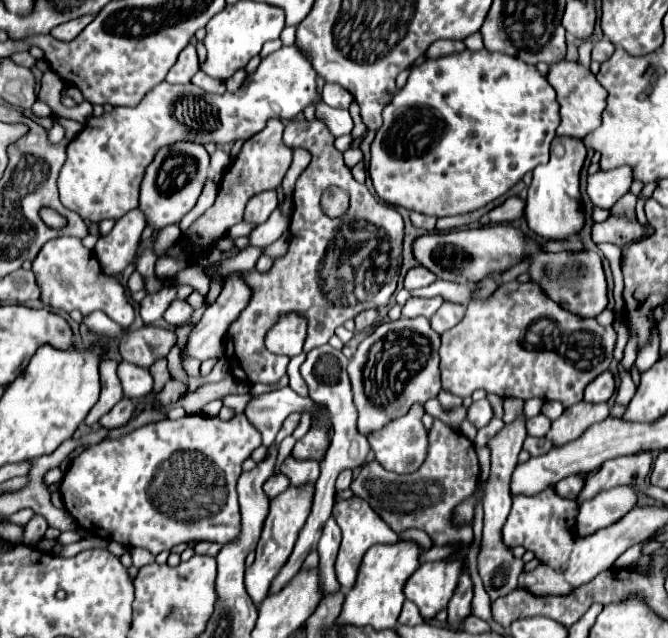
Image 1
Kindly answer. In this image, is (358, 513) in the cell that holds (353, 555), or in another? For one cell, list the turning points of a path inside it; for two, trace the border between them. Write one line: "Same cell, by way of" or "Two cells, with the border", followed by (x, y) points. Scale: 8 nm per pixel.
Same cell, by way of (357, 535)

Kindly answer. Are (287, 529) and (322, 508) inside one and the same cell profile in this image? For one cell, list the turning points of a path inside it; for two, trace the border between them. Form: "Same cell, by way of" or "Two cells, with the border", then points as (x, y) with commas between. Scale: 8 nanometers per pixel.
Two cells, with the border (267, 596), (272, 581), (292, 554), (296, 539), (298, 539), (298, 533), (306, 524), (308, 515), (310, 515), (315, 484)

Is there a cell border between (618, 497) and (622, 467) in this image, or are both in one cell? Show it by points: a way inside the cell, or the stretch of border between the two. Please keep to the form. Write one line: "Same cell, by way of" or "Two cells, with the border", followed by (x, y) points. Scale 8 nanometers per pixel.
Two cells, with the border (579, 504), (595, 497), (595, 494), (620, 485), (633, 485), (637, 489)

